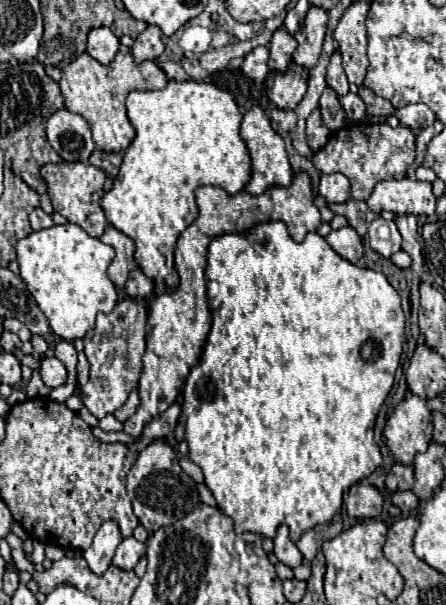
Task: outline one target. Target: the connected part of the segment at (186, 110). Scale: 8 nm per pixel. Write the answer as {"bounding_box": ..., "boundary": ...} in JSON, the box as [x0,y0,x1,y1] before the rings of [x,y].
{"bounding_box":[101,81,251,287],"boundary":[[[169,81],[161,91],[131,91],[127,97],[127,115],[137,135],[123,155],[123,163],[113,181],[113,187],[103,193],[101,207],[107,221],[135,241],[135,259],[141,271],[154,282],[164,281],[168,287],[177,287],[179,277],[174,268],[175,241],[197,219],[195,187],[217,185],[229,195],[239,193],[251,177],[251,159],[247,145],[239,137],[243,115],[227,91],[209,83],[197,81]]]}

